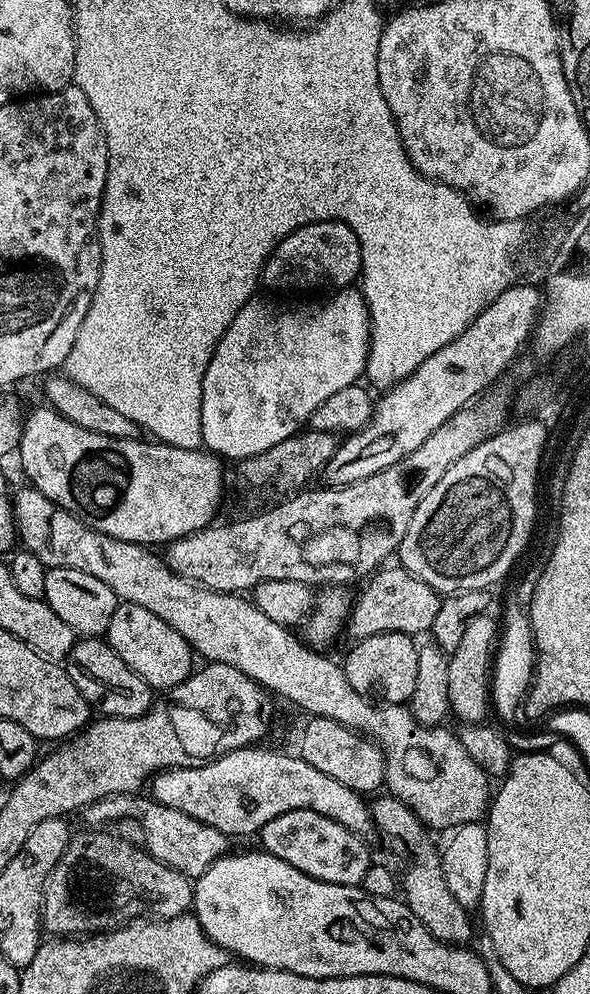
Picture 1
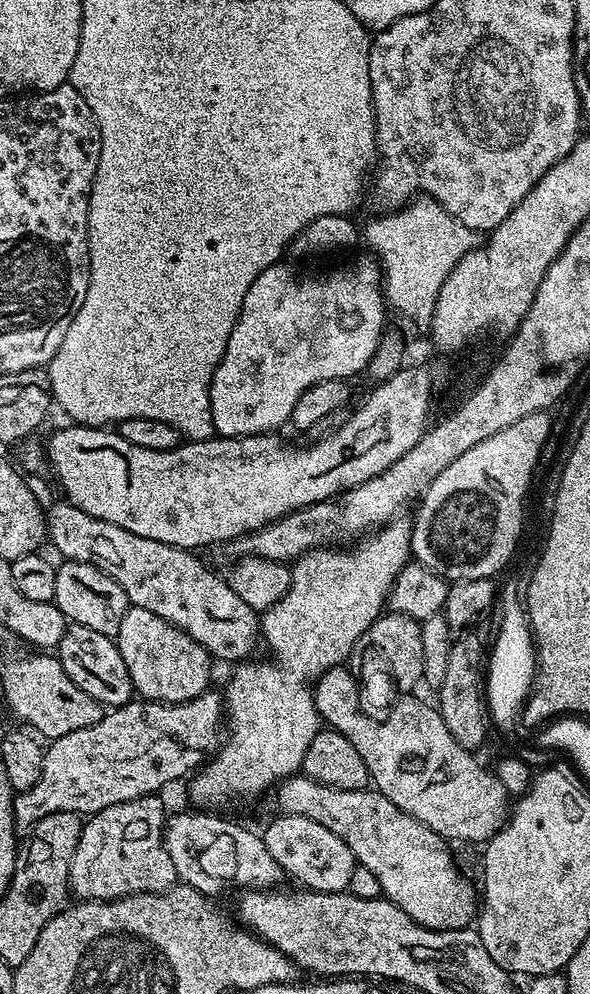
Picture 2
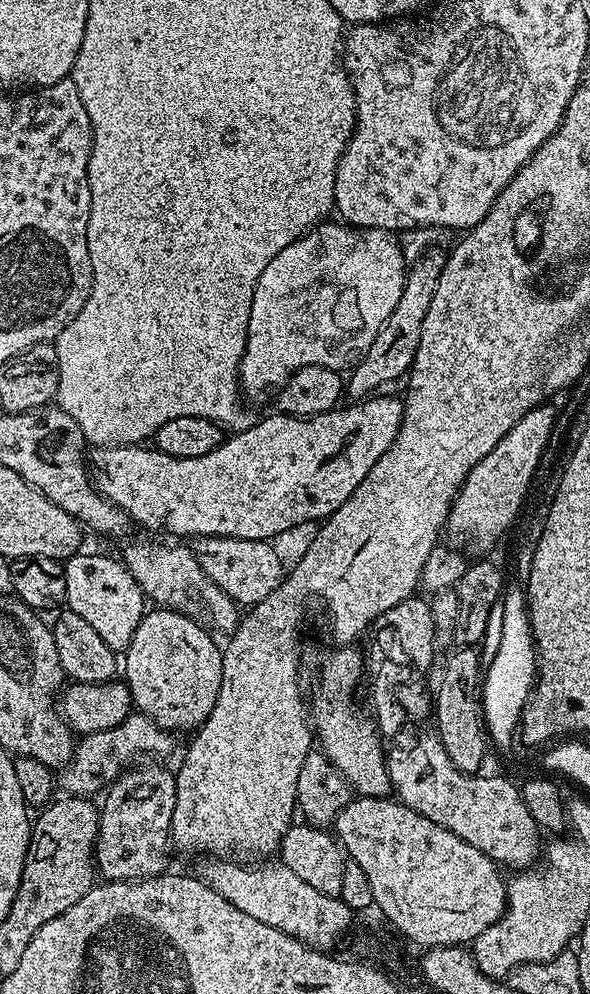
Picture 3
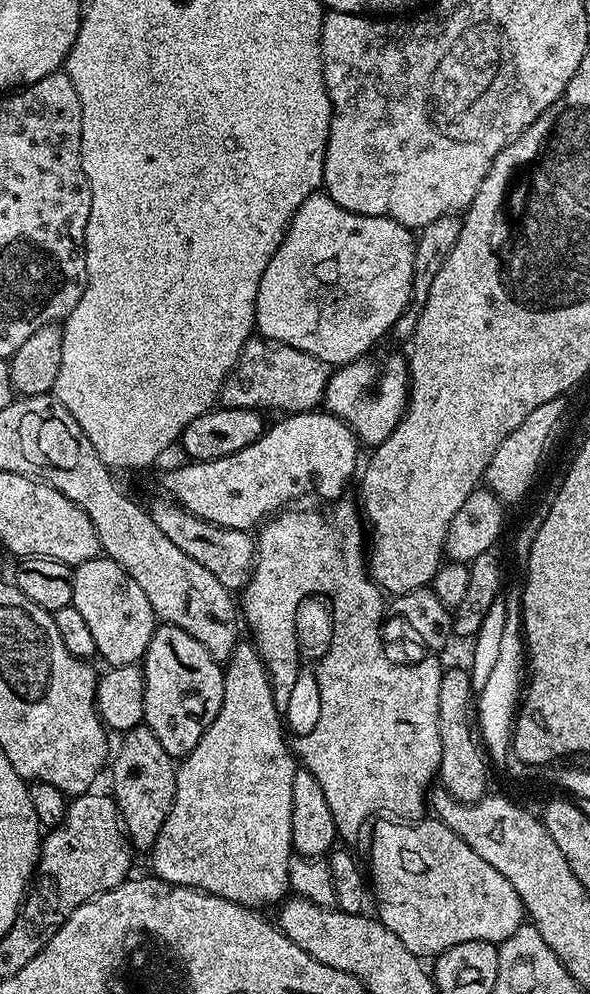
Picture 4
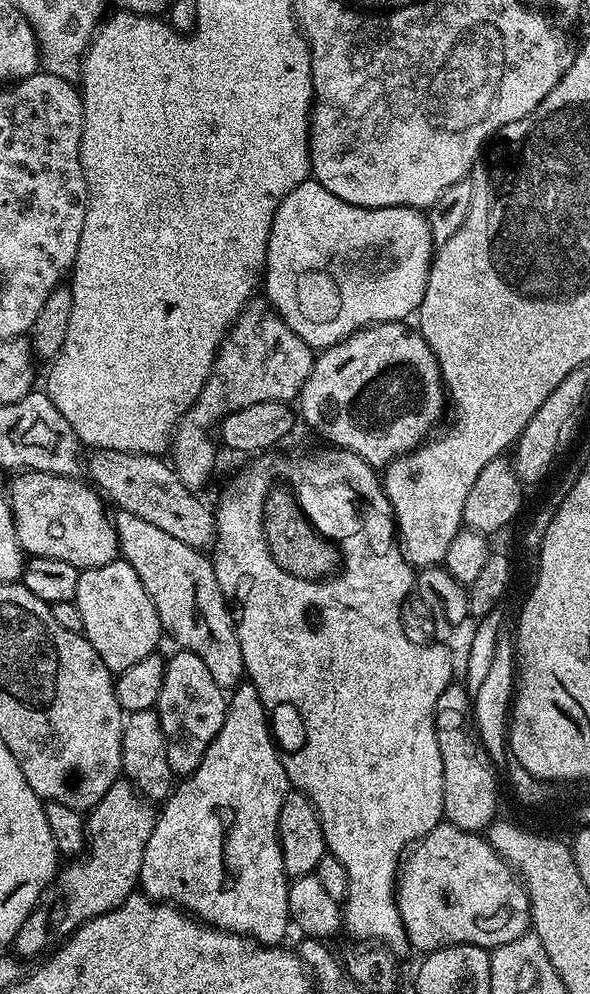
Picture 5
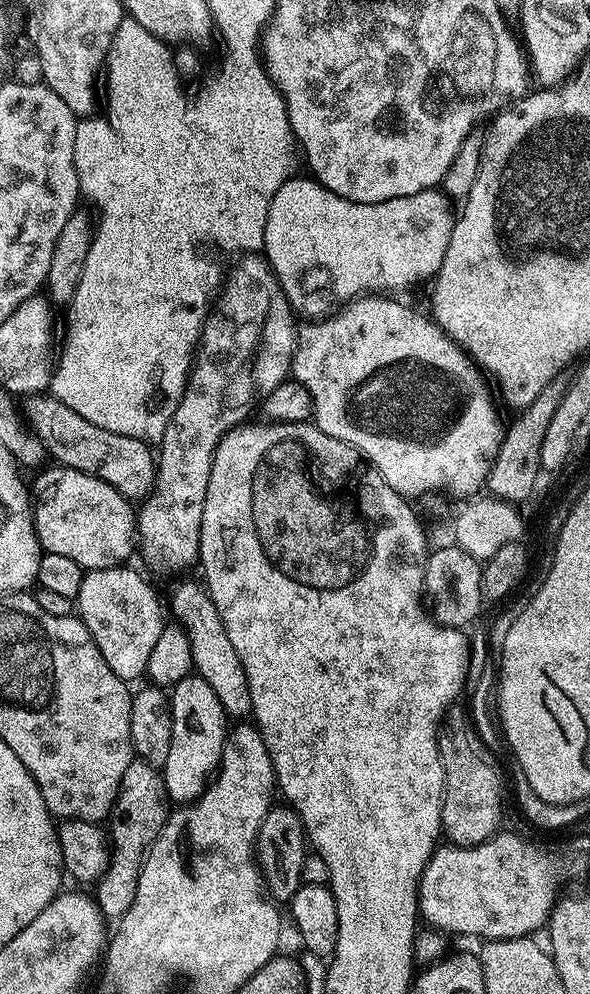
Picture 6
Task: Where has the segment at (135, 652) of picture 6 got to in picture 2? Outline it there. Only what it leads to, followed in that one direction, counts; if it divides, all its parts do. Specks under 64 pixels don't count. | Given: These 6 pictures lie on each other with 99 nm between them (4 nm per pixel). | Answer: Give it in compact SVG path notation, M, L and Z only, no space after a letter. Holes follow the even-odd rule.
M64 560L57 567L54 603L58 606L58 610L62 610L68 621L81 626L90 626L91 629L113 638L118 634L118 626L122 626L122 618L130 607L126 590L122 590L122 586L114 582L114 578L110 578L92 564L77 560Z

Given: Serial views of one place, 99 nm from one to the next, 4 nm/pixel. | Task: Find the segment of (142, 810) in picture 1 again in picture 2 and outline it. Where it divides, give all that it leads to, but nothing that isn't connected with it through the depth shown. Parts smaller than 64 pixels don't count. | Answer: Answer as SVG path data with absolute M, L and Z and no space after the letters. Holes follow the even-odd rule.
M208 810L169 815L164 825L164 849L174 861L179 883L217 898L227 888L268 890L285 879L284 871L274 862L259 831L251 832L244 824L223 820Z

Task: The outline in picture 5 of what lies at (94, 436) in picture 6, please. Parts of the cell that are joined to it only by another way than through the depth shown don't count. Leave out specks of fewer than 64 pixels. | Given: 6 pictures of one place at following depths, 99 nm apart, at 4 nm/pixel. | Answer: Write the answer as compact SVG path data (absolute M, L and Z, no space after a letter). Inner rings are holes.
M101 448L93 451L93 455L86 460L86 476L93 485L109 501L113 500L115 506L121 512L129 512L138 518L143 518L145 522L151 522L153 526L158 526L158 530L166 530L166 534L178 538L178 542L186 542L186 546L208 550L213 547L216 538L216 517L211 507L207 508L199 500L197 493L193 489L182 486L178 478L176 469L172 467L167 459L158 456L147 456L146 454L130 454L122 450L106 450Z

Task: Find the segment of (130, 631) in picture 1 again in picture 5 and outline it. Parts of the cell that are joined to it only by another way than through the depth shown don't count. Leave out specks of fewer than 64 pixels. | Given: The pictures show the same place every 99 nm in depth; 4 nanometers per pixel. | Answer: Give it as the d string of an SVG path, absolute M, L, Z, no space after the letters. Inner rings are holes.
M176 650L172 657L167 657L162 694L155 709L160 714L162 734L166 738L166 758L177 777L190 775L198 762L202 762L210 742L214 742L218 730L222 730L225 707L225 689L216 685L198 654Z

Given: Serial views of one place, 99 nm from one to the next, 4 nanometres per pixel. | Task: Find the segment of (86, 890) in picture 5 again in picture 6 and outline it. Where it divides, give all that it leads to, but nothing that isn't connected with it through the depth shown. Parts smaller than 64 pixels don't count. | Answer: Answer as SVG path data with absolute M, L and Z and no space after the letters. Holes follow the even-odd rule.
M133 759L132 764L126 766L126 774L122 778L120 787L120 793L116 795L116 801L112 807L112 814L106 821L106 831L110 837L108 869L94 885L94 899L103 915L108 918L124 916L126 910L130 910L130 906L134 906L134 894L138 894L138 874L144 865L145 855L152 847L152 843L158 838L162 826L168 821L170 815L170 801L163 775L157 769L151 768L145 760Z

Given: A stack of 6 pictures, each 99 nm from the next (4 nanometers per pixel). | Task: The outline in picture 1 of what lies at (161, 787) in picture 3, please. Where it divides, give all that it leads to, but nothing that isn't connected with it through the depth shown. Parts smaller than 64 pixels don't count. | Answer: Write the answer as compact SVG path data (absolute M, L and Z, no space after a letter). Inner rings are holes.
M84 830L81 836L73 835L68 841L68 849L62 854L62 858L54 866L54 870L49 874L48 880L44 884L44 904L40 907L40 918L42 928L49 937L52 938L83 938L89 934L99 934L101 932L110 932L114 928L121 928L123 924L130 924L133 920L139 920L144 917L159 918L169 920L175 916L185 915L192 906L193 881L184 876L178 870L158 862L154 857L148 855L143 847L131 844L128 840L123 840L120 836L111 836L108 830Z

